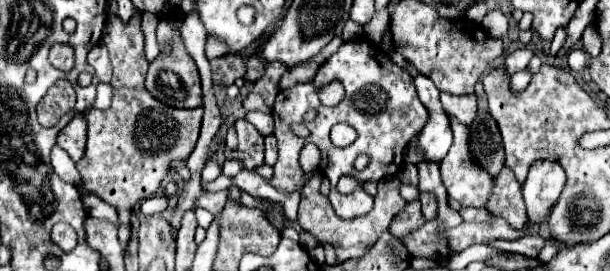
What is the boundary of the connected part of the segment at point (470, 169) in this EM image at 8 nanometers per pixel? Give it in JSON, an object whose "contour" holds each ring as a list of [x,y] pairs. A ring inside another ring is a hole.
{"contour":[[[452,116],[452,130],[454,130],[454,144],[446,156],[446,162],[440,162],[442,170],[442,182],[450,194],[450,198],[458,200],[462,206],[474,206],[482,208],[488,200],[490,188],[494,178],[488,176],[478,164],[470,166],[464,164],[460,158],[464,152],[468,154],[468,128],[464,124],[458,124]]]}

